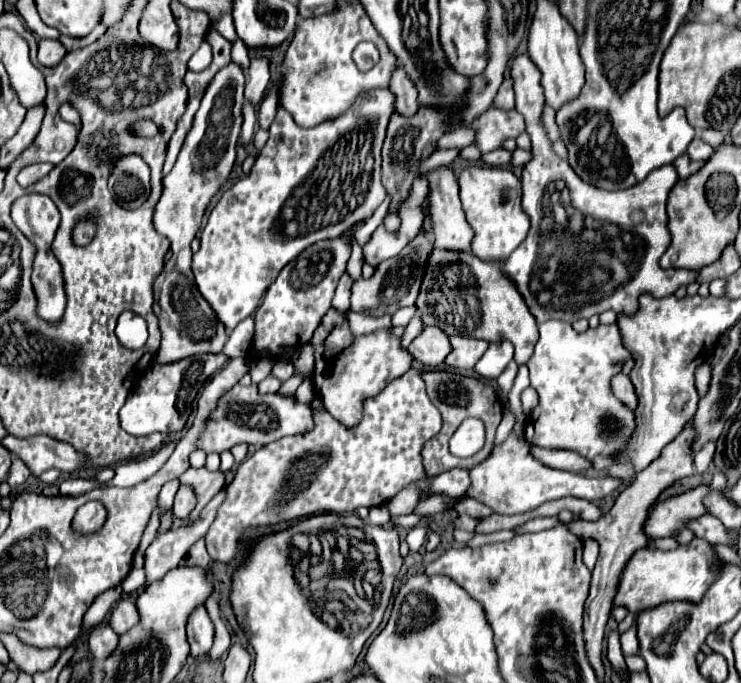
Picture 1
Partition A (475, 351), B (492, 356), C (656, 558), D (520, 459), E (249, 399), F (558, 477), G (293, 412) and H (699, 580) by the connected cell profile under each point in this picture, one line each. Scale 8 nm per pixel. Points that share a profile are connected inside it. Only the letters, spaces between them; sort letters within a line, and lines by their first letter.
A
B
C H
D F
E G

